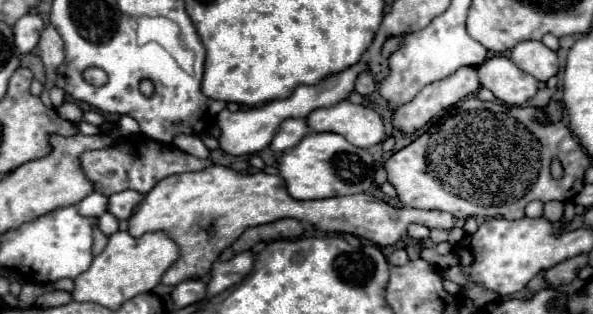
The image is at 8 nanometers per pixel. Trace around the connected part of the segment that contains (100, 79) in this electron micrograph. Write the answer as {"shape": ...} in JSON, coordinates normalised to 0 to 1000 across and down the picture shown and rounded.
{"shape":[[[147,217],[143,229],[140,229],[140,248],[143,248],[143,261],[150,261],[150,268],[157,268],[157,274],[174,274],[174,268],[180,268],[180,236],[170,223],[170,217]]]}

